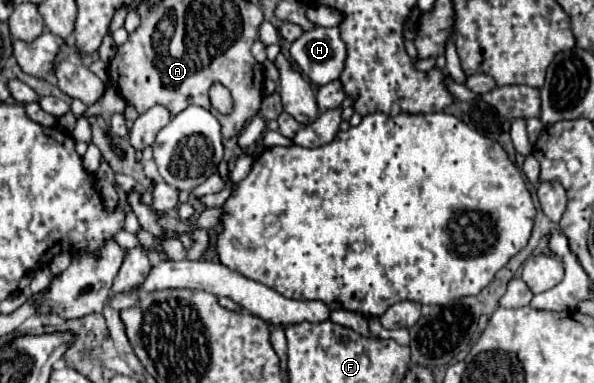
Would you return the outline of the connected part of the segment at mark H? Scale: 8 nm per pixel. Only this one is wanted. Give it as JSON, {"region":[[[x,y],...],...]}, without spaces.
{"region":[[[316,26],[292,42],[290,58],[314,84],[324,86],[340,78],[348,50],[338,28]]]}

